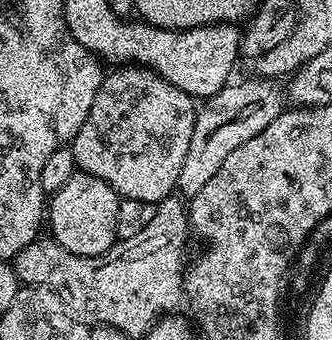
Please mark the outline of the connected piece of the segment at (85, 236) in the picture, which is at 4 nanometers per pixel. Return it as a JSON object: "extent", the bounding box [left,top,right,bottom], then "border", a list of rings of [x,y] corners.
{"extent":[47,173,121,258],"border":[[[76,173],[59,188],[47,202],[47,230],[50,230],[52,241],[59,243],[67,252],[75,252],[81,258],[94,258],[107,253],[118,241],[115,232],[115,216],[119,216],[119,204],[121,198],[103,180],[99,180],[90,174]]]}

